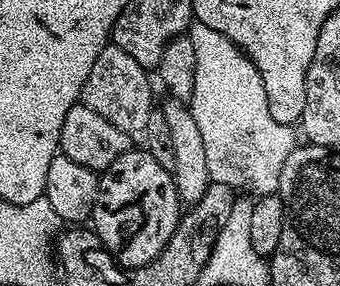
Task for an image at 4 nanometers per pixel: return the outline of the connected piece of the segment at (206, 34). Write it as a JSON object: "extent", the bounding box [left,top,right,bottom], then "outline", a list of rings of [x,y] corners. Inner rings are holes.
{"extent":[187,24,295,195],"outline":[[[198,24],[190,28],[187,36],[195,47],[195,91],[191,102],[191,112],[203,135],[203,148],[207,150],[207,171],[210,182],[227,183],[234,191],[250,189],[253,195],[273,195],[277,193],[277,184],[283,163],[287,155],[295,148],[293,141],[294,126],[275,123],[265,107],[265,94],[261,92],[261,77],[253,68],[252,61],[232,45],[221,33]]]}

